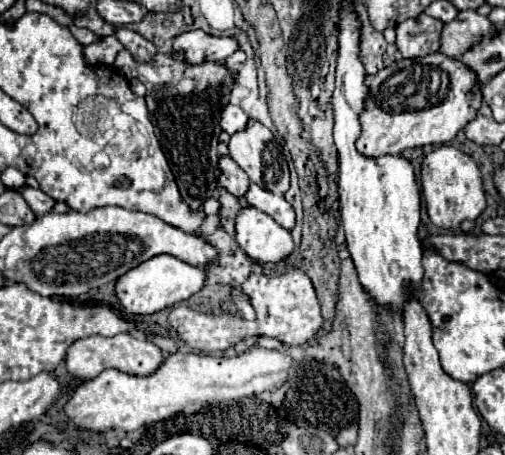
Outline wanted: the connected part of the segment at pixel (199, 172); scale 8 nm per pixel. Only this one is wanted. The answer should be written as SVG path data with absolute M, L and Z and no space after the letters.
M126 50L118 52L114 68L128 78L138 78L146 86L146 104L150 120L154 124L160 146L166 154L166 160L174 172L180 194L190 208L200 208L216 188L216 170L218 170L218 136L220 112L228 104L230 90L236 82L236 76L224 66L224 62L200 62L188 64L182 52L156 54L154 62L146 68L154 68L156 80L142 76L142 64L134 62Z

